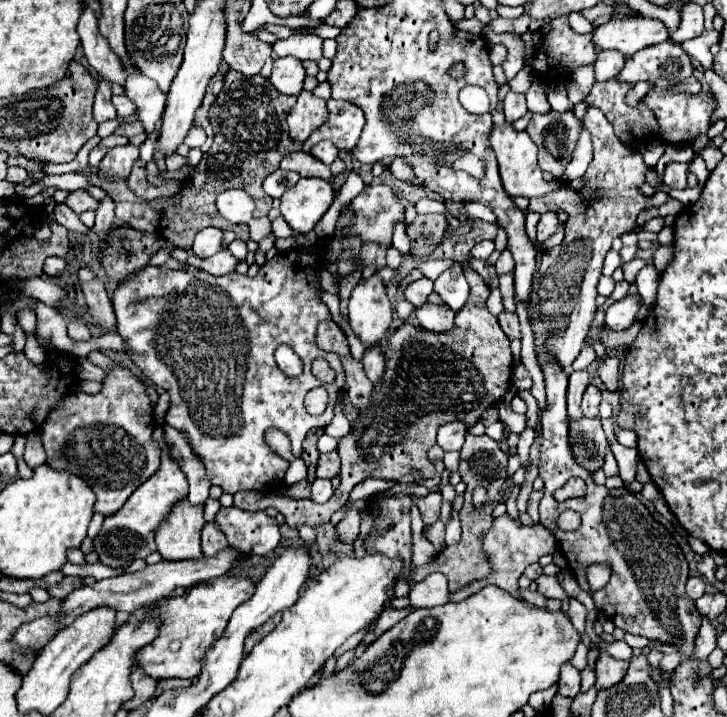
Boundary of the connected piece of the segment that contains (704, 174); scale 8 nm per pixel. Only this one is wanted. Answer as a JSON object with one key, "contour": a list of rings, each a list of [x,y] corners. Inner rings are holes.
{"contour":[[[698,156],[693,159],[688,170],[694,172],[702,184],[706,182],[706,178],[710,175],[710,171],[706,168],[705,162]]]}

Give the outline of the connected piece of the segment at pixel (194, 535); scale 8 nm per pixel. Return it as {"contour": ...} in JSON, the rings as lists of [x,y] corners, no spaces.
{"contour":[[[182,500],[174,506],[168,520],[164,520],[156,530],[158,552],[164,560],[188,560],[202,558],[200,530],[204,526],[204,506],[192,506]]]}

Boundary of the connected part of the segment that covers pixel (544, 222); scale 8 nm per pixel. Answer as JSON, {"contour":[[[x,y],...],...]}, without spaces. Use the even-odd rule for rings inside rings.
{"contour":[[[546,212],[542,214],[540,222],[538,222],[538,242],[542,244],[546,238],[550,238],[556,230],[560,230],[560,226],[564,226],[564,222],[558,218],[556,212]]]}

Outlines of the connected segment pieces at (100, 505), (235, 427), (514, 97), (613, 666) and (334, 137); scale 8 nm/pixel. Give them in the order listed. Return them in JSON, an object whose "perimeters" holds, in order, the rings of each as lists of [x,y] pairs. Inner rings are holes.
{"perimeters":[[[[92,350],[86,360],[110,370],[108,386],[94,396],[68,394],[62,406],[44,422],[46,434],[44,424],[40,426],[42,444],[46,438],[46,464],[54,470],[64,470],[82,478],[96,494],[94,512],[110,516],[116,514],[128,496],[158,470],[160,448],[152,440],[154,414],[142,382],[100,350]]],[[[312,246],[308,250],[288,250],[286,256],[284,254],[276,254],[272,260],[268,260],[260,272],[250,278],[248,274],[236,274],[236,272],[230,272],[230,274],[224,274],[224,276],[212,276],[208,272],[202,272],[202,270],[192,270],[192,272],[184,272],[184,270],[164,270],[164,268],[158,268],[158,266],[144,266],[144,270],[136,270],[136,274],[132,274],[132,278],[126,278],[124,282],[120,282],[112,294],[112,306],[114,306],[114,312],[116,312],[116,318],[118,318],[118,334],[124,338],[126,346],[128,346],[128,354],[130,358],[138,364],[138,368],[142,370],[142,374],[158,388],[164,388],[168,394],[170,394],[170,408],[166,412],[166,422],[170,426],[174,426],[176,430],[186,430],[190,434],[190,444],[194,448],[194,452],[204,460],[206,464],[206,476],[212,484],[220,486],[224,492],[228,494],[236,494],[240,490],[256,490],[256,492],[272,492],[276,490],[282,482],[284,482],[284,474],[290,466],[288,460],[284,460],[282,456],[278,456],[268,444],[266,444],[266,430],[270,428],[278,428],[282,430],[288,438],[290,438],[290,444],[292,444],[292,454],[294,456],[300,456],[302,454],[302,442],[306,438],[306,434],[312,430],[312,428],[324,428],[330,424],[332,416],[334,416],[334,400],[336,400],[336,390],[342,388],[342,384],[346,382],[344,380],[344,368],[338,360],[338,354],[332,354],[332,352],[324,352],[318,348],[316,344],[316,328],[322,320],[330,320],[332,314],[328,310],[328,306],[322,302],[322,288],[320,288],[320,282],[318,282],[318,270],[320,270],[320,246]],[[280,344],[288,344],[304,362],[304,372],[298,376],[298,378],[290,378],[286,376],[278,364],[274,362],[274,350],[280,346]],[[316,358],[324,358],[330,368],[336,372],[336,380],[332,384],[324,384],[320,382],[318,378],[314,378],[314,374],[310,372],[310,366],[312,366],[312,360]],[[316,386],[324,386],[330,394],[330,402],[328,402],[328,408],[324,410],[324,414],[320,416],[310,416],[306,410],[304,410],[304,396],[310,388],[316,388]]],[[[508,92],[506,98],[504,98],[504,116],[506,116],[506,122],[514,122],[518,118],[522,118],[528,108],[526,108],[526,98],[524,94],[518,94],[518,92]]],[[[600,652],[598,660],[596,660],[596,688],[610,688],[616,682],[620,682],[624,678],[628,670],[628,662],[626,660],[616,660],[606,652]]],[[[328,100],[328,122],[324,122],[312,136],[304,142],[304,152],[310,152],[314,144],[320,140],[330,140],[338,146],[338,150],[352,150],[360,138],[364,126],[364,112],[346,100]]]]}

